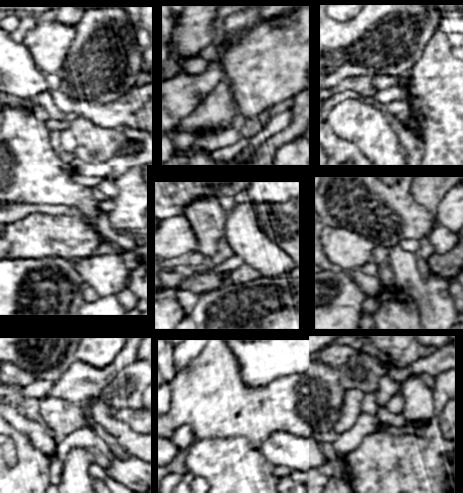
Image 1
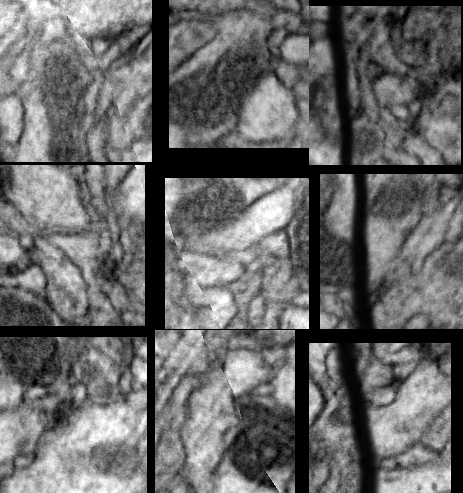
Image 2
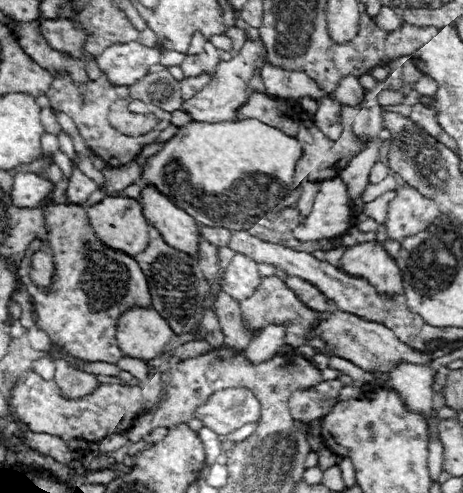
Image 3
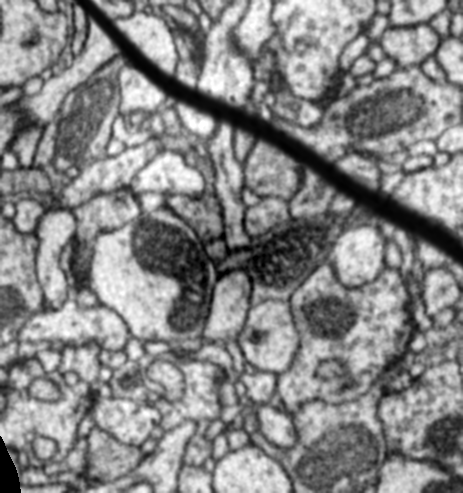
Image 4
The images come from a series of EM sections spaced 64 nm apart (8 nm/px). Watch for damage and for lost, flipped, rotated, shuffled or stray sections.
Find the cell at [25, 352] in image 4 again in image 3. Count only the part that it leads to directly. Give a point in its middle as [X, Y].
[238, 35]

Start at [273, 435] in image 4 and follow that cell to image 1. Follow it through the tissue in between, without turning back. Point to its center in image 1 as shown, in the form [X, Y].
[452, 212]

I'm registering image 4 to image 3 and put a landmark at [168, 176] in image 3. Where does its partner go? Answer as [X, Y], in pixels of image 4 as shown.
[196, 321]

